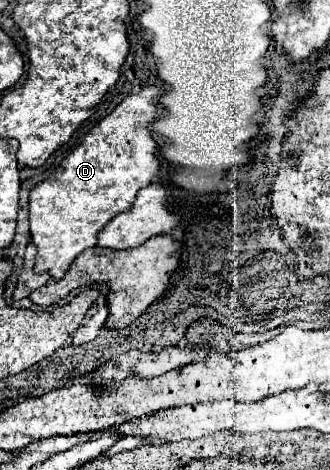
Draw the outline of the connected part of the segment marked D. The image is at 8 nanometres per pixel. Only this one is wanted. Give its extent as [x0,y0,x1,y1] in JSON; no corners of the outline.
[29,85,159,279]

